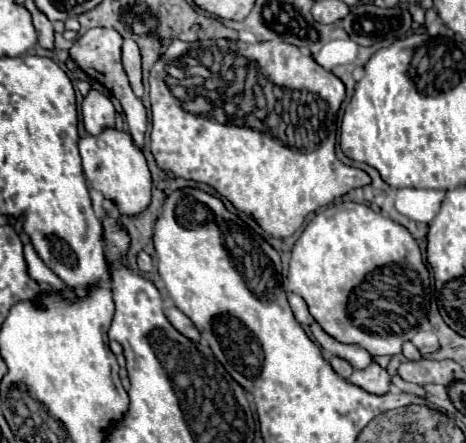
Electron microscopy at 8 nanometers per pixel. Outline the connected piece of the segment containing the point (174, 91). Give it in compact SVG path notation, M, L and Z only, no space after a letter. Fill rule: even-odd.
M175 39L153 65L149 85L151 153L157 167L171 179L183 177L211 185L239 211L253 217L271 237L291 237L309 213L333 203L351 189L371 183L365 171L347 167L335 157L337 113L345 99L345 85L295 45L279 41L251 45L229 39L185 43ZM239 57L257 69L259 77L253 77L253 85L247 85L249 71L241 67Z

